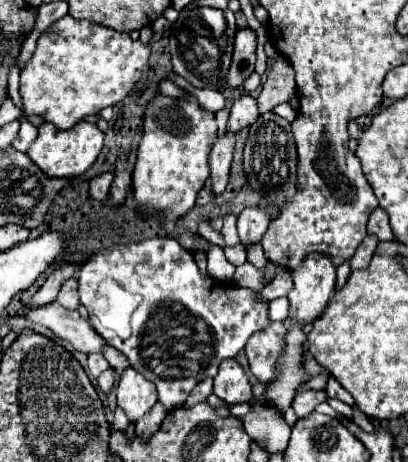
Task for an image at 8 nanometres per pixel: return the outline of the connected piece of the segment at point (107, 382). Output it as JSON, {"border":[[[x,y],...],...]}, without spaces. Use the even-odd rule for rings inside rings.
{"border":[[[113,368],[105,370],[105,372],[97,378],[97,384],[99,384],[99,388],[101,388],[105,394],[113,388],[113,382],[115,382],[115,370],[113,370]]]}

